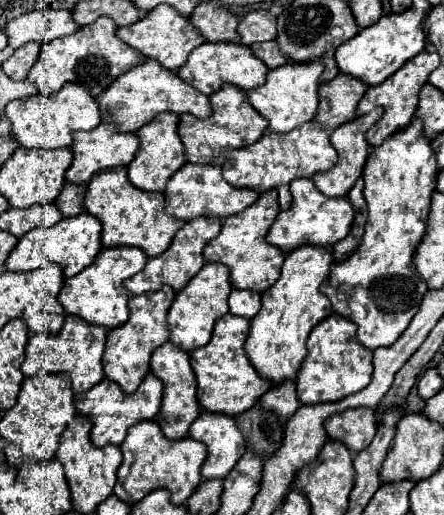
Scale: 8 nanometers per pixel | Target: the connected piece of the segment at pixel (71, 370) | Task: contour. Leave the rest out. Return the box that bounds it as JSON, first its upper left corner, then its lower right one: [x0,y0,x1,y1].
[23,316,107,394]

